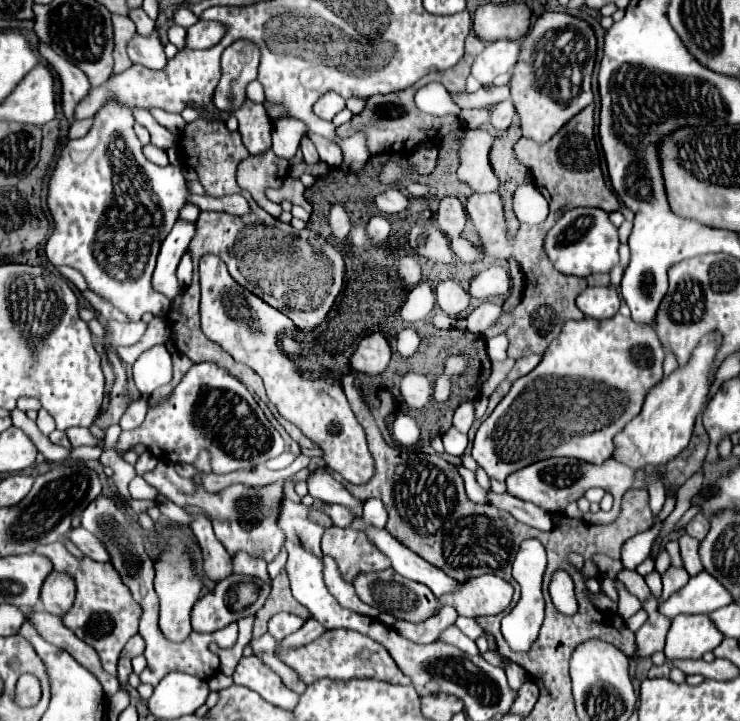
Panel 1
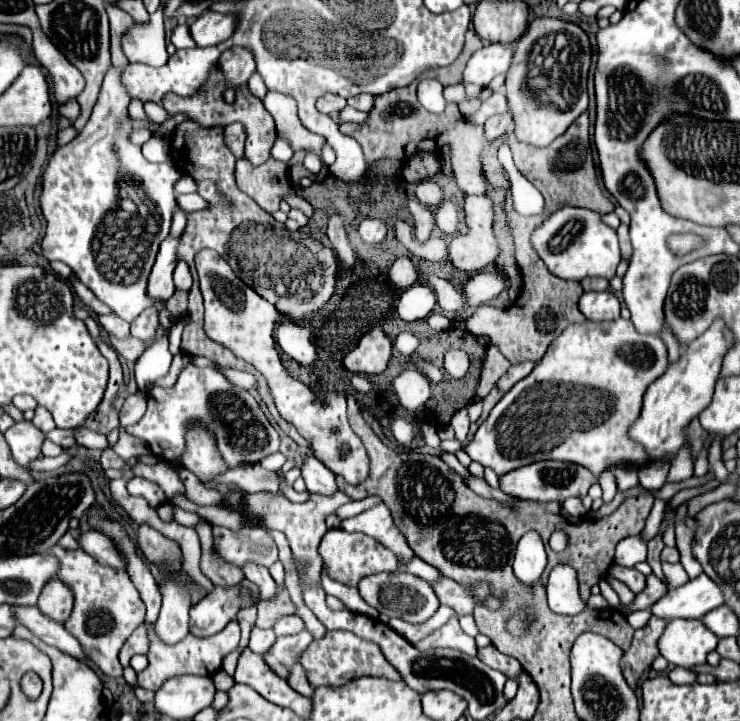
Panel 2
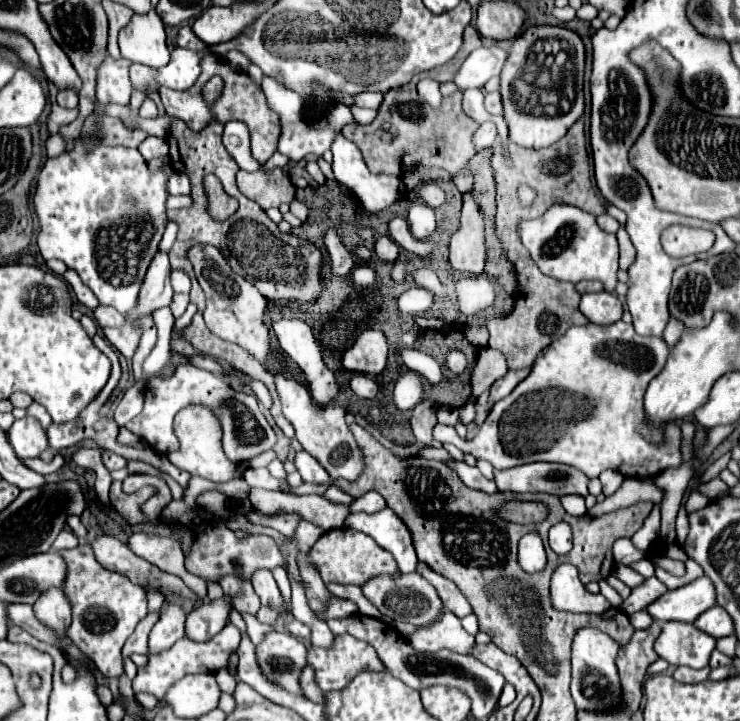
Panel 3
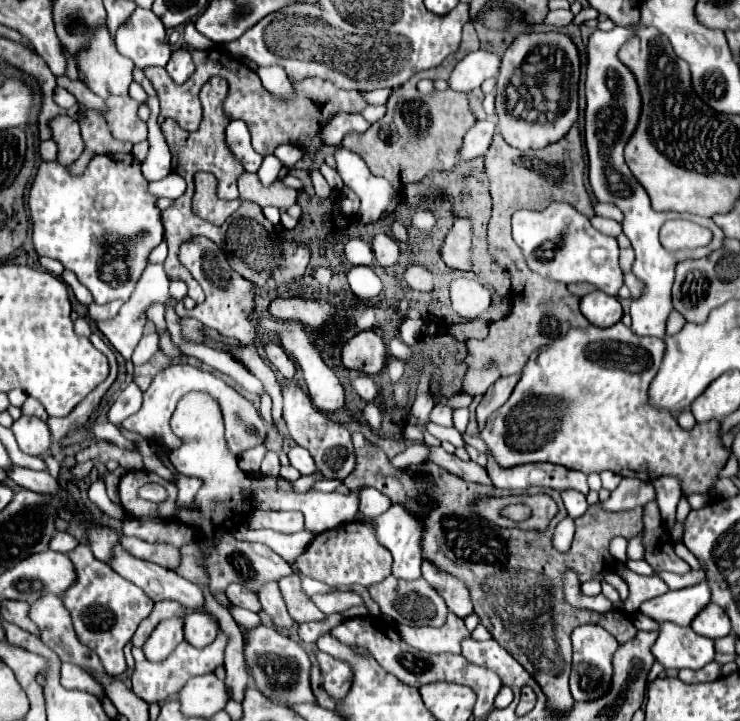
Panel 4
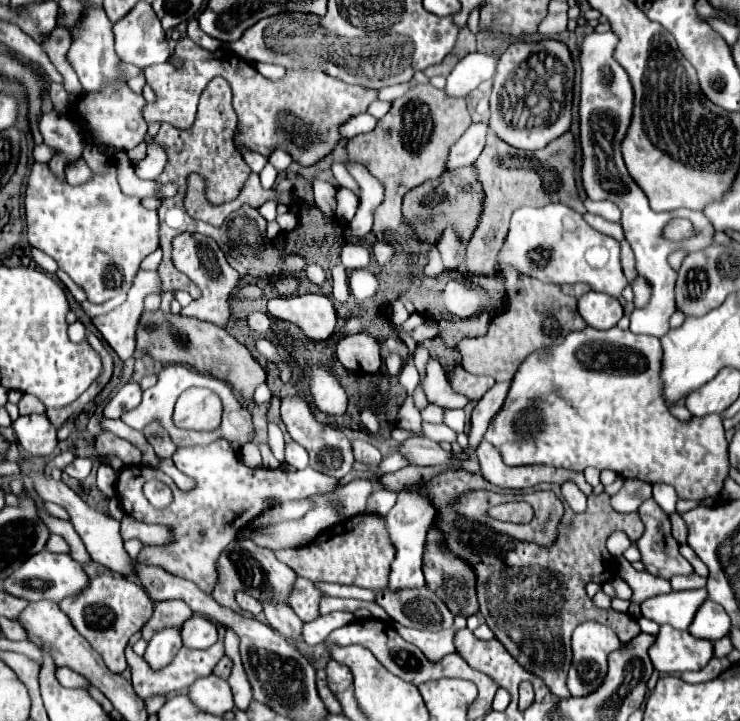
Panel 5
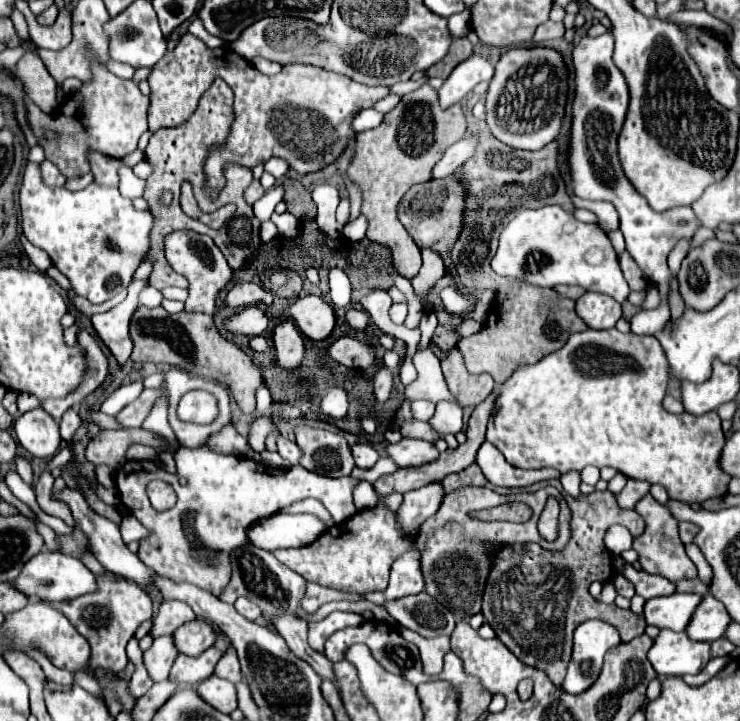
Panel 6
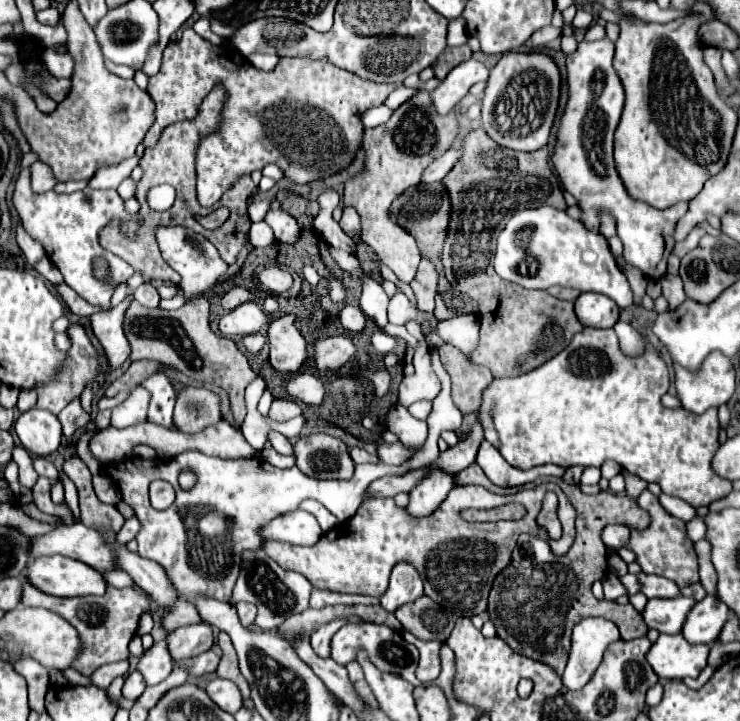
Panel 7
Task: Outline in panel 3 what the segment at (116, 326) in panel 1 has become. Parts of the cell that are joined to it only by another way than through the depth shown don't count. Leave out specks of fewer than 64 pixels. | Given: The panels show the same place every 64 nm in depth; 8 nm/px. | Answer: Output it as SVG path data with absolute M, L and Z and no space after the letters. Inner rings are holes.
M98 306L94 308L94 320L106 328L106 326L120 326L124 322L122 314L118 314L118 310L114 310L112 306Z

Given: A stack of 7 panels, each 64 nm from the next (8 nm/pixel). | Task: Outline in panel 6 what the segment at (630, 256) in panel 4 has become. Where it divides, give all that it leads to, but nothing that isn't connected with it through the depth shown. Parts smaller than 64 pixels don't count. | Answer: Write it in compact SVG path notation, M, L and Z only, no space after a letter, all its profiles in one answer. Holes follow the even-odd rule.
M628 252L620 254L620 266L622 266L622 272L624 272L624 278L630 286L630 290L636 290L636 292L642 292L648 284L648 280L644 278L642 270L636 266L636 262L630 258Z

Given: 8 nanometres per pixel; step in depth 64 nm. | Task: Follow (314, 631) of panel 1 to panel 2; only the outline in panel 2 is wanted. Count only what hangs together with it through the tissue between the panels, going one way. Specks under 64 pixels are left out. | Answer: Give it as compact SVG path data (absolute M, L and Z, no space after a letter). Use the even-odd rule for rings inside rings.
M308 630L294 634L294 636L278 636L274 646L262 654L264 662L282 678L288 678L288 672L294 664L298 664L300 654L312 642L312 634Z

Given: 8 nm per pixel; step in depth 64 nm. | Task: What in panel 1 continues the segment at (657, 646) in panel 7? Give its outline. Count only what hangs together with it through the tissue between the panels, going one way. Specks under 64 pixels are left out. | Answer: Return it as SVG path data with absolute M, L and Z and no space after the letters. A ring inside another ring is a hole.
M682 614L672 620L664 654L668 660L702 660L702 656L712 652L722 640L724 636L706 614Z

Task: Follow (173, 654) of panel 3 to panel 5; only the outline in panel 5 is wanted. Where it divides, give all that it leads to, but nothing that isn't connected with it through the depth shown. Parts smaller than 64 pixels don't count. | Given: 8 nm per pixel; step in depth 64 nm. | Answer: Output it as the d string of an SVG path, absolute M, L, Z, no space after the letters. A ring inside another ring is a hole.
M216 642L214 646L206 648L206 650L188 650L188 648L180 648L180 652L176 654L176 658L172 660L170 666L166 666L164 670L160 672L154 672L146 662L144 658L136 656L132 646L127 645L125 648L125 656L128 666L132 668L132 686L134 686L134 692L144 700L144 698L150 698L154 694L176 694L176 692L182 692L184 688L188 688L194 680L198 678L204 678L204 676L210 676L214 666L218 664L218 660L224 656L224 644L222 642Z

